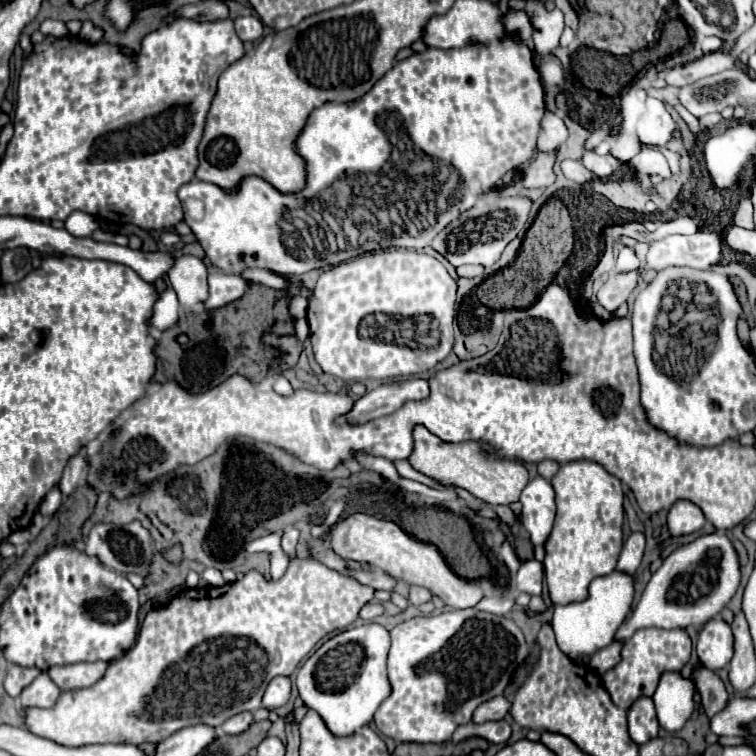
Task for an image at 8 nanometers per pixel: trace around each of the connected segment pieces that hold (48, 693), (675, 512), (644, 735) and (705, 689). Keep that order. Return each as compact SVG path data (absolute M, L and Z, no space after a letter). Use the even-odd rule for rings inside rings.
M40 673L22 693L20 693L20 703L24 709L28 707L52 707L60 695L60 689L56 683L46 675Z
M676 501L668 511L668 531L672 537L690 535L704 527L704 513L692 501Z
M638 697L632 707L628 709L628 731L630 737L642 745L658 735L658 719L654 711L654 701L652 697Z
M696 663L692 667L692 677L694 677L698 693L702 697L702 707L706 711L706 717L710 721L718 711L724 709L724 705L728 701L728 693L724 689L724 683L714 671L706 669L700 663Z

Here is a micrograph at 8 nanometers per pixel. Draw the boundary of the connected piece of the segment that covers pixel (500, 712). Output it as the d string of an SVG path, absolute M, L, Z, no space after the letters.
M496 695L494 699L488 699L486 703L476 707L476 711L472 715L472 723L486 723L486 721L504 719L508 709L510 709L508 699L504 695Z

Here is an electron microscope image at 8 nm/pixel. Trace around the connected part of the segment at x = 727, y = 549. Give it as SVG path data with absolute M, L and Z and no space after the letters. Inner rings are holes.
M714 531L708 535L700 535L692 543L680 545L674 549L660 565L660 569L652 575L646 585L640 603L632 611L632 617L622 623L616 633L616 639L630 639L638 629L644 627L660 627L660 629L686 629L700 627L708 619L720 615L726 603L734 597L740 587L740 561L738 551L726 533Z

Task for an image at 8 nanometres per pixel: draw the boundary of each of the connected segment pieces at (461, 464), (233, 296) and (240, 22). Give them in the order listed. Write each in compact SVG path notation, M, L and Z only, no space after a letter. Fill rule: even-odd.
M414 427L414 451L408 463L422 475L438 481L444 487L460 487L472 493L476 499L488 505L512 505L520 499L522 489L530 481L524 463L512 459L500 459L478 441L466 443L442 443L436 435L430 435L426 427Z
M220 271L208 275L208 285L210 285L210 297L206 301L208 309L218 309L232 303L240 299L248 289L248 281L244 281L240 275L226 275Z
M254 15L236 17L234 27L236 27L236 33L242 41L258 41L262 37L262 21Z

